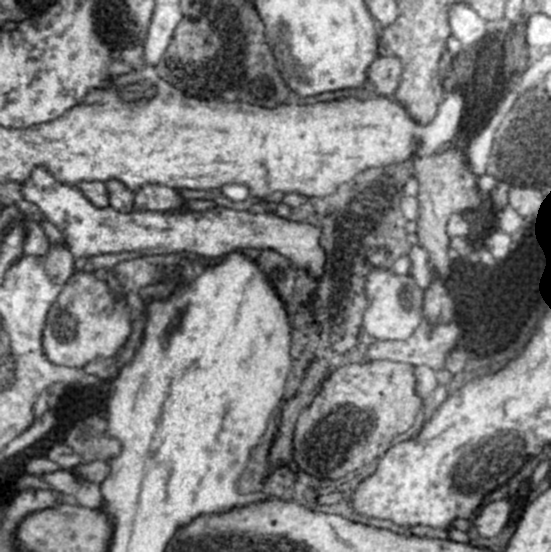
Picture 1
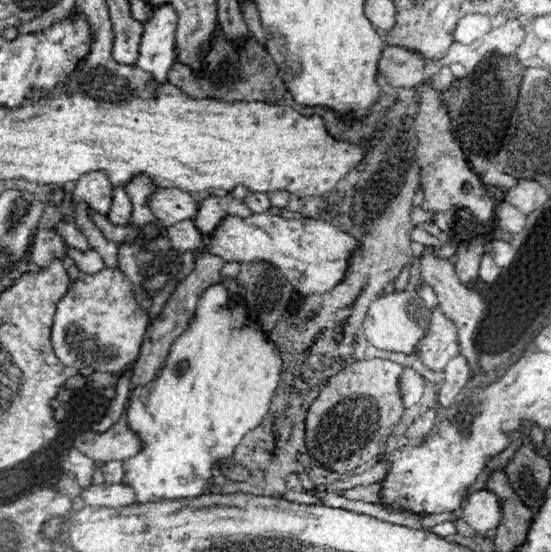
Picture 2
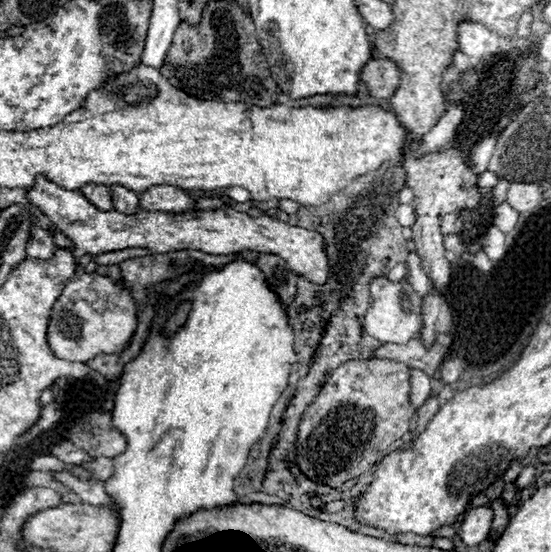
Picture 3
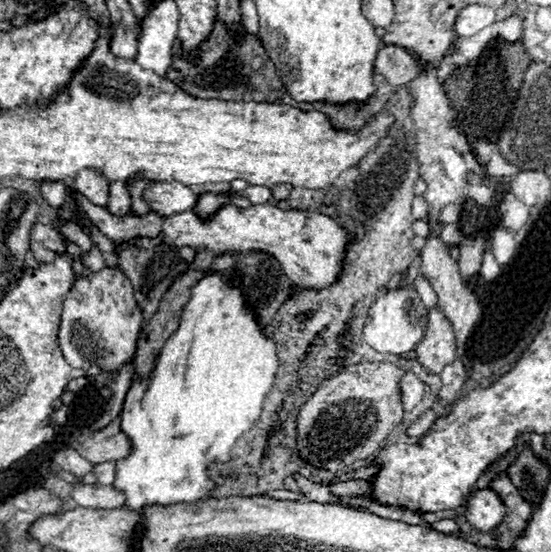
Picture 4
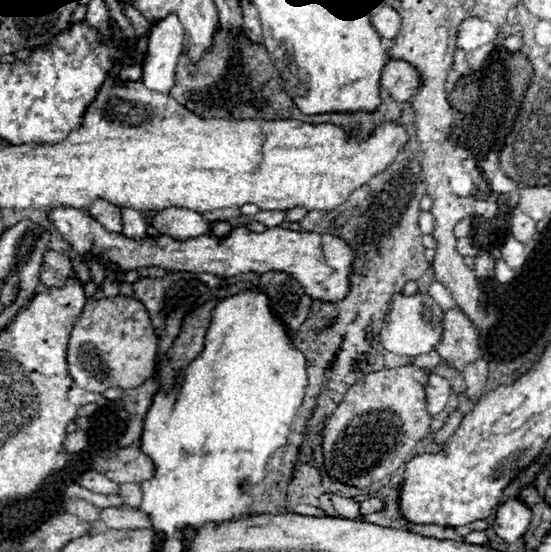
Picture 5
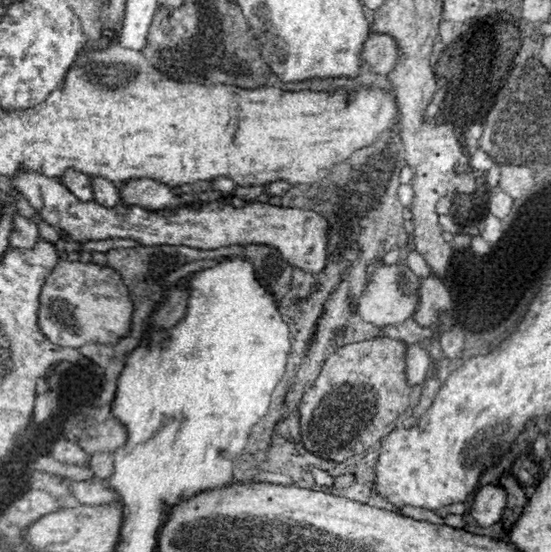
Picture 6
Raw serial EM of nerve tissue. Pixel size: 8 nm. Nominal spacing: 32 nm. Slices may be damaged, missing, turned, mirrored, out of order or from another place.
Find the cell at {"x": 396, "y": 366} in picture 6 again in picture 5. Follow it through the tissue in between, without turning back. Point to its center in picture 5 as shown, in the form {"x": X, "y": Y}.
{"x": 382, "y": 417}

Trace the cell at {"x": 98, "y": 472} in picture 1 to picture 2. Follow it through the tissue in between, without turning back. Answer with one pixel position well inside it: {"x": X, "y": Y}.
{"x": 114, "y": 470}

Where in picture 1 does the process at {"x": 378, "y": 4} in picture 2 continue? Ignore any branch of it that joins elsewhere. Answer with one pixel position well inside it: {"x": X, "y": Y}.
{"x": 382, "y": 6}

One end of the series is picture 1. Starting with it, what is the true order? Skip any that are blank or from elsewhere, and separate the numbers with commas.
1, 3, 6, 5, 4, 2

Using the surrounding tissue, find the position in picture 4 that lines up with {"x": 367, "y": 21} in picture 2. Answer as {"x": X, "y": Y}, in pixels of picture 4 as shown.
{"x": 364, "y": 20}

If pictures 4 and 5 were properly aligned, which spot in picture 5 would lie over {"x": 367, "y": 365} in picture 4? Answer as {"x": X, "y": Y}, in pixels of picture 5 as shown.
{"x": 387, "y": 372}

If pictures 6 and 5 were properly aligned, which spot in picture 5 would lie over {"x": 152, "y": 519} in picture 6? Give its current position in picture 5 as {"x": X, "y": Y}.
{"x": 179, "y": 549}

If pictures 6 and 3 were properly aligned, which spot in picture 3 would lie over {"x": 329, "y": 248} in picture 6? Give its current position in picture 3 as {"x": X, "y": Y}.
{"x": 333, "y": 266}

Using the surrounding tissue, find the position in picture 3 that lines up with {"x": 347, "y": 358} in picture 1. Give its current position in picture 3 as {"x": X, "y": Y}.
{"x": 350, "y": 355}

